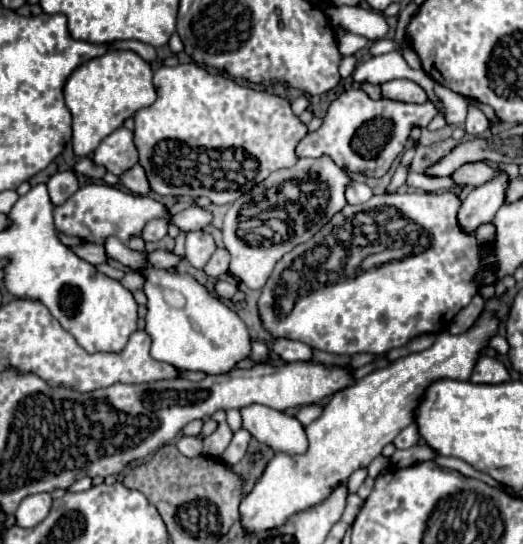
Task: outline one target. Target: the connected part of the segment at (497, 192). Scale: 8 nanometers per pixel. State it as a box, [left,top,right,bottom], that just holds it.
[457,174,507,234]

